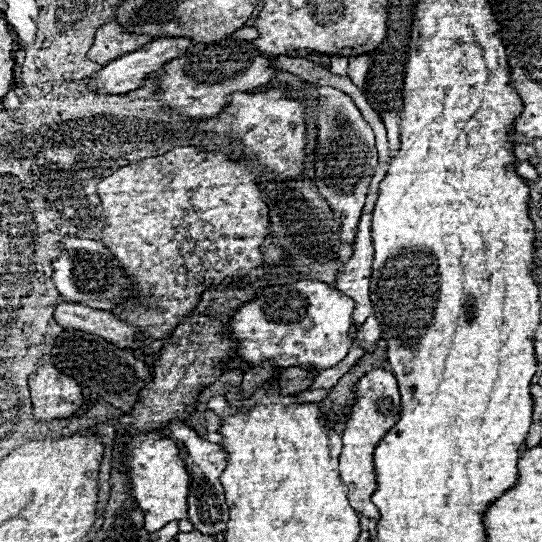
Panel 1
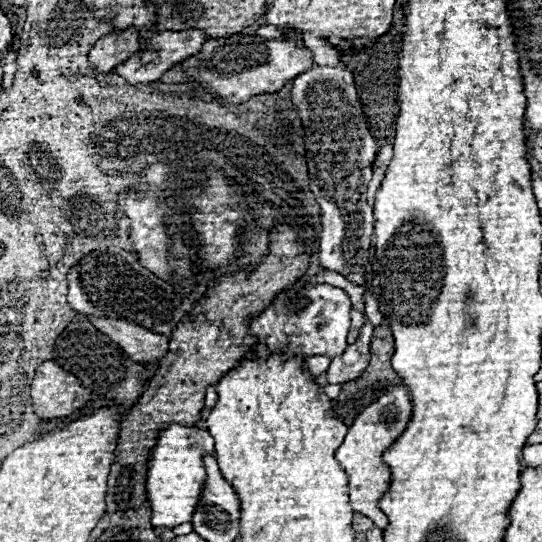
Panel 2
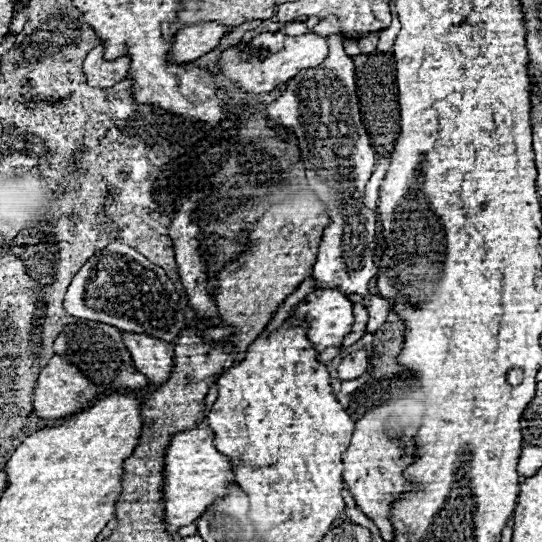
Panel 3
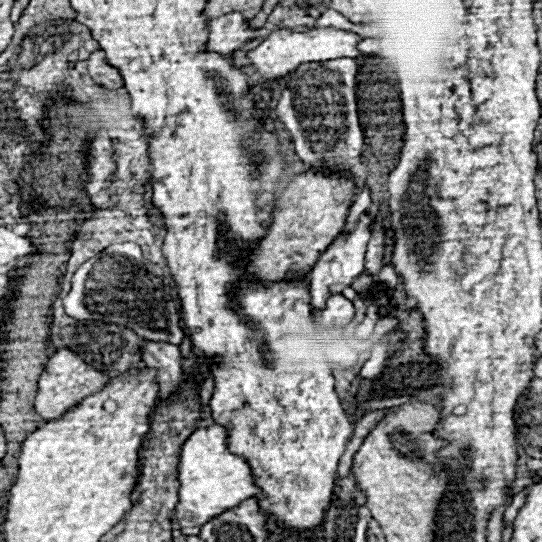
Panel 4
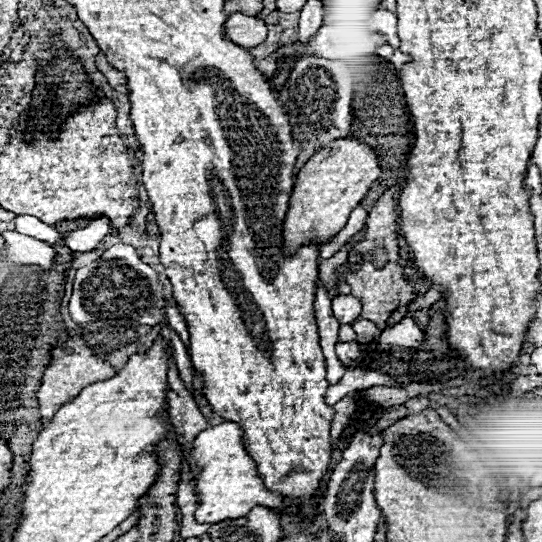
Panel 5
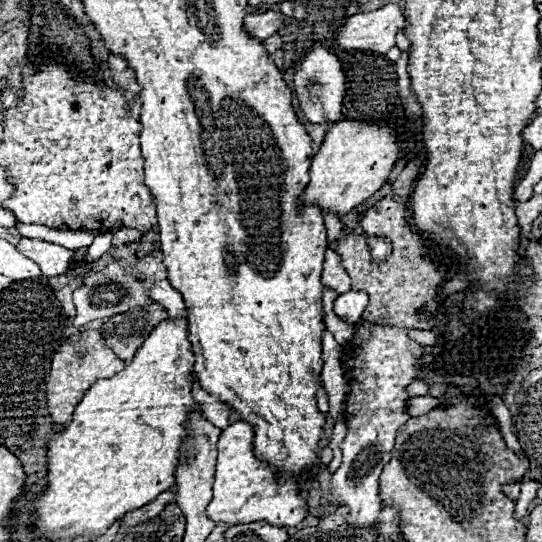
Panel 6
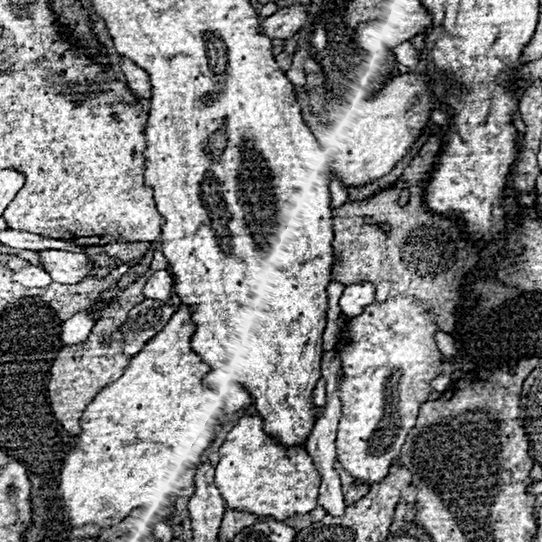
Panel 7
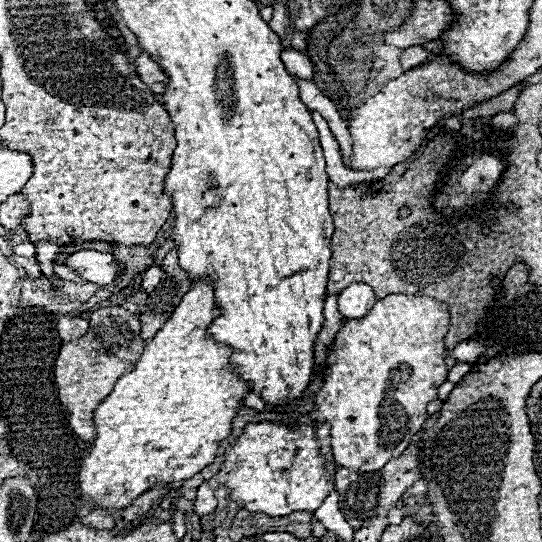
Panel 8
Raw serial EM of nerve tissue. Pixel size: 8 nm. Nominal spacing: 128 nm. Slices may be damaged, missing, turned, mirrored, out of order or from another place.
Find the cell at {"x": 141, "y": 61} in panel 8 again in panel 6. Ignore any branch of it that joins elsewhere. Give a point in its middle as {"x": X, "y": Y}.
{"x": 123, "y": 74}

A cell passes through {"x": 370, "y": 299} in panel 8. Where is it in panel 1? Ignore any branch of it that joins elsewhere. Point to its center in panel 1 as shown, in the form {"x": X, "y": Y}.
{"x": 307, "y": 324}

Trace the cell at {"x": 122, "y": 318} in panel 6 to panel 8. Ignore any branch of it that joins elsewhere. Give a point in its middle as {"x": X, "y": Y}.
{"x": 162, "y": 302}

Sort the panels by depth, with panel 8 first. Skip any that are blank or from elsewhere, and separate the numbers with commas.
8, 7, 6, 5, 4, 3, 2, 1

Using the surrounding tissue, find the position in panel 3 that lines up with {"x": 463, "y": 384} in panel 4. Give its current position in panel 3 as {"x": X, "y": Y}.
{"x": 463, "y": 384}

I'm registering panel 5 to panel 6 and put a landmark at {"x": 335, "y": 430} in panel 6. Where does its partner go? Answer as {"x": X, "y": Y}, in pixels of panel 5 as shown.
{"x": 335, "y": 430}

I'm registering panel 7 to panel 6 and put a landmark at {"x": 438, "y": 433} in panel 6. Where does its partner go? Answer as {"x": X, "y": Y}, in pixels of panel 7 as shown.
{"x": 440, "y": 427}

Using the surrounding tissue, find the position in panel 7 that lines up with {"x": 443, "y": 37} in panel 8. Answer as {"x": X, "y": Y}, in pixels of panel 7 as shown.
{"x": 445, "y": 31}

